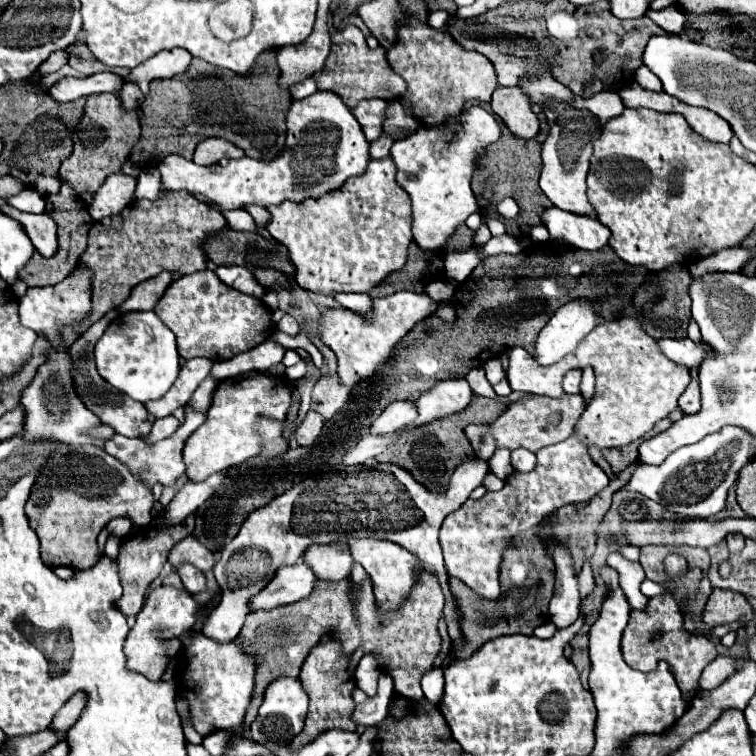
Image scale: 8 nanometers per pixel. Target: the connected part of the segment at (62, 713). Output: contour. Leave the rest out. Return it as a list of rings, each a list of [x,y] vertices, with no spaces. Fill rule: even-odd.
[[[83,691],[75,693],[75,695],[55,713],[51,727],[57,729],[57,731],[67,731],[67,729],[79,719],[79,715],[81,715],[81,711],[85,709],[85,705],[87,705],[85,693],[83,693]]]

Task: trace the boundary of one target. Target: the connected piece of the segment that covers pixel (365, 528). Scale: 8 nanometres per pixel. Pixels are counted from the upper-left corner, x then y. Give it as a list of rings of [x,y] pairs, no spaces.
[[[463,461],[453,471],[445,493],[429,491],[425,485],[415,481],[407,469],[391,463],[379,469],[365,467],[363,471],[333,471],[331,477],[323,475],[317,481],[307,479],[307,487],[291,487],[261,509],[255,509],[241,525],[237,537],[225,545],[221,561],[213,567],[217,583],[223,589],[223,597],[221,603],[211,611],[201,631],[217,641],[235,639],[247,617],[247,601],[259,593],[267,581],[271,581],[279,565],[295,565],[305,553],[307,545],[345,541],[349,537],[379,537],[411,551],[425,567],[435,571],[445,595],[443,613],[449,625],[449,635],[453,639],[453,647],[461,649],[465,645],[465,635],[461,629],[463,613],[449,587],[449,575],[439,545],[439,529],[443,519],[457,511],[469,499],[469,493],[475,487],[483,485],[487,473],[487,461]]]

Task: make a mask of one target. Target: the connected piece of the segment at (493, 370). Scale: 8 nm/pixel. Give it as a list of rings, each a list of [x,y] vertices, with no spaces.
[[[489,359],[489,361],[485,361],[483,369],[487,371],[487,379],[489,379],[489,383],[491,383],[491,385],[499,383],[499,381],[505,377],[505,373],[503,373],[503,367],[501,367],[499,359]]]

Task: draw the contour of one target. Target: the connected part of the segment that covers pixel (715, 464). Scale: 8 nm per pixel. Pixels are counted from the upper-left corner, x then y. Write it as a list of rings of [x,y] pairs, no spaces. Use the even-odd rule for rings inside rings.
[[[725,427],[703,437],[699,443],[677,449],[661,465],[639,463],[625,489],[641,493],[681,517],[713,517],[725,509],[727,493],[737,481],[737,473],[741,471],[741,467],[749,461],[751,439],[753,435],[745,429]]]

